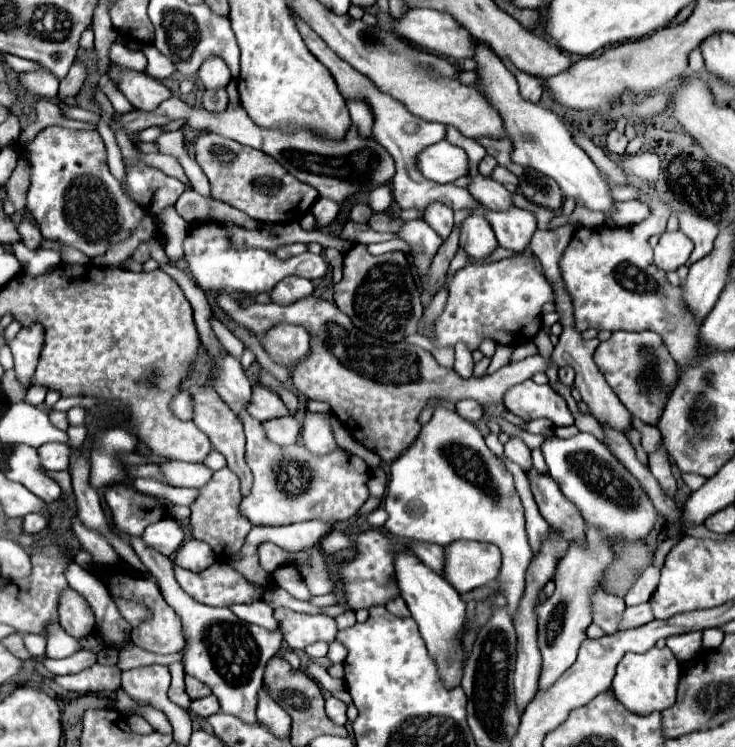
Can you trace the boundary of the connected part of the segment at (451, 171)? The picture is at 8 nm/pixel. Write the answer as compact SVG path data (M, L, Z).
M442 140L438 144L428 146L418 156L418 168L424 178L434 182L454 182L454 180L436 180L436 178L460 178L468 176L468 156L462 148L452 146L450 142Z

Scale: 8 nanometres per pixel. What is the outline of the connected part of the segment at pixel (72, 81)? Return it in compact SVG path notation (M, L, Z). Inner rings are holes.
M74 62L72 70L68 72L68 76L64 80L60 80L59 95L62 98L76 96L78 90L80 90L80 86L82 86L82 82L84 82L84 78L86 78L86 74L88 74L86 66L80 64L80 62ZM74 68L78 68L78 70L74 70Z

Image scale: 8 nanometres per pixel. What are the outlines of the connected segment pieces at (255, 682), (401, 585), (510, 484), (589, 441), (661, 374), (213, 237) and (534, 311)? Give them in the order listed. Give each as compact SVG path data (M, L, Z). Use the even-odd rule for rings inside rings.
M130 538L130 544L142 564L148 568L148 572L154 574L158 580L160 592L164 600L174 608L174 612L182 618L182 630L186 638L186 646L182 650L184 656L184 672L198 678L206 686L210 686L212 694L218 698L222 712L228 712L236 718L240 718L246 724L256 722L256 702L258 702L258 688L262 688L262 674L268 658L272 658L280 644L282 644L282 634L280 630L268 632L260 626L242 622L240 618L234 616L230 608L214 608L214 606L204 606L184 594L180 590L172 570L172 560L164 558L156 550L144 546L140 538Z
M398 552L394 554L394 564L400 596L406 600L412 618L418 622L428 652L438 662L440 678L448 688L458 686L462 678L462 654L464 654L462 642L458 640L458 630L464 626L466 620L466 604L460 600L460 594L440 574L424 566L424 562L420 562L416 556Z
M438 406L432 414L432 420L422 426L412 446L392 462L392 476L384 494L384 508L390 516L384 524L386 530L406 540L434 542L438 546L448 546L454 540L496 544L502 552L502 570L496 582L508 600L510 614L514 614L524 592L524 572L528 568L528 562L532 560L532 548L528 546L524 528L524 508L520 496L516 494L512 472L508 472L502 458L488 450L484 436L472 422L464 420L456 412L446 410L444 406Z
M580 432L568 440L548 436L540 450L546 460L548 474L556 480L566 498L576 504L586 524L600 526L604 534L612 534L612 538L624 540L640 540L652 530L656 522L656 508L652 506L652 502L648 502L648 496L644 494L636 478L632 478L632 474L628 474L628 470L624 470L624 466L616 462L616 458L598 438L586 432Z
M614 332L610 340L600 342L594 352L594 362L632 416L638 416L642 422L656 422L662 412L660 390L664 390L664 386L672 382L672 374L676 374L676 362L656 332Z
M200 224L194 226L186 240L184 240L184 254L188 260L188 268L198 282L198 286L206 292L272 292L272 288L286 276L302 276L308 280L322 278L328 272L328 262L322 256L316 256L312 252L304 252L298 256L292 256L288 260L280 260L274 254L252 248L252 250L236 250L224 230L220 230L220 224Z
M526 250L524 254L504 258L500 262L490 264L468 264L448 282L448 302L444 312L436 320L436 346L454 346L456 342L464 342L470 350L478 350L478 344L484 338L492 338L498 344L518 346L528 342L540 330L542 306L552 302L552 288L546 278L534 266L534 256Z

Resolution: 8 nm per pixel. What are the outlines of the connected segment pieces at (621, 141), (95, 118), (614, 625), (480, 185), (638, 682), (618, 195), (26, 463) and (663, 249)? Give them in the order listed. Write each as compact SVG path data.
M612 130L608 136L606 136L606 150L610 154L618 154L622 156L624 150L626 150L626 144L628 144L628 138L624 134L620 134L618 130Z
M62 104L61 106L61 111L62 114L64 114L64 116L68 116L68 118L74 118L74 120L79 120L84 122L89 121L93 124L98 124L101 118L99 114L84 109L80 109L78 107L68 107L64 104Z
M600 590L600 594L596 594L596 598L592 600L592 608L594 608L594 624L598 624L606 634L614 634L622 622L626 604L620 596L612 596Z
M476 176L468 186L468 192L488 210L508 210L514 206L512 192L508 192L500 182L492 178Z
M650 648L644 654L628 652L616 668L612 690L616 698L636 714L650 714L654 710L664 710L676 700L676 686L680 678L680 664L668 648Z
M610 186L610 194L614 200L634 200L638 190L634 186Z
M16 444L10 458L8 468L4 470L8 480L20 482L32 494L42 498L46 504L58 500L62 496L56 480L48 478L42 471L37 449L28 444Z
M666 230L654 248L654 262L664 272L672 272L688 262L692 248L694 244L686 238L686 234L682 234L680 230L676 232Z

